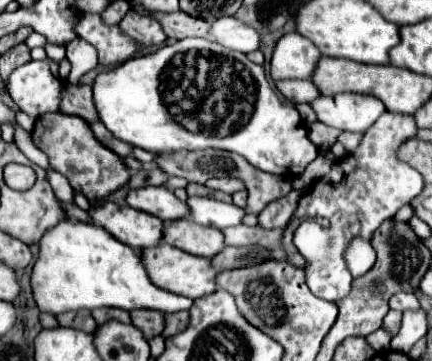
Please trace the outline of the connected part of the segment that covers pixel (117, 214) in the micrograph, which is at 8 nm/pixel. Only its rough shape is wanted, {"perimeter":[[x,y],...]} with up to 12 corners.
{"perimeter":[[113,201],[87,213],[133,247],[157,247],[163,221]]}

